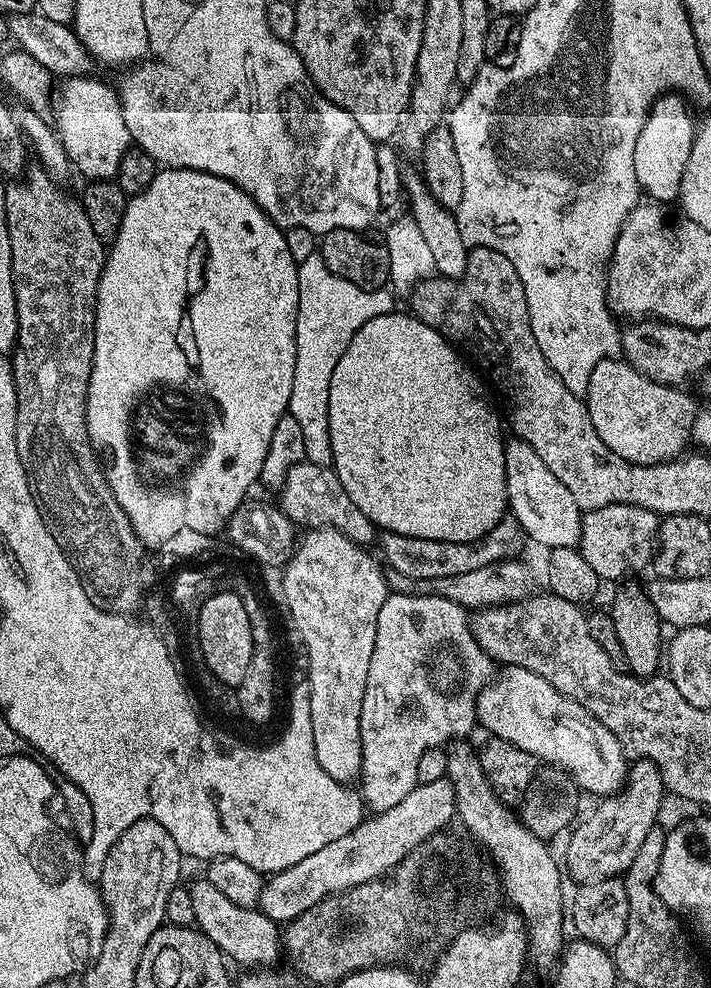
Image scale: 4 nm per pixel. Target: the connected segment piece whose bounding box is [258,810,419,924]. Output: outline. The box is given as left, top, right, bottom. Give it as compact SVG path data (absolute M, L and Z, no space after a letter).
M389 810L377 813L371 825L361 823L346 836L327 843L301 862L287 865L275 873L265 883L259 907L277 924L297 921L302 913L326 897L364 884L375 876L387 875L401 860L418 850L418 846L416 838L400 838L400 834L394 834L394 818L390 818Z

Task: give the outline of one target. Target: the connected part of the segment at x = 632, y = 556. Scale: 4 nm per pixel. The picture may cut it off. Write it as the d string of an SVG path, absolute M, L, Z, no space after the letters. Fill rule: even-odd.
M615 504L604 506L602 510L590 510L583 513L578 527L582 530L579 542L581 554L594 566L594 574L598 574L601 581L620 580L638 576L652 576L653 565L656 563L656 546L662 520L655 512L645 511L644 516L644 560L648 564L636 565L636 515L638 509L635 504Z

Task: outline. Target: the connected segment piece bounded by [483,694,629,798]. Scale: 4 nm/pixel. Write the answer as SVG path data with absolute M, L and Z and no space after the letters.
M558 694L557 696L514 696L512 700L508 700L510 708L508 710L504 708L504 714L500 714L504 718L488 718L490 724L483 729L495 739L510 741L520 750L526 750L543 763L546 761L552 763L552 766L560 767L572 776L576 786L583 791L585 789L592 794L598 794L597 797L600 798L620 792L627 782L629 773L628 760L621 743L618 742L616 735L611 734L610 730L589 712L583 710L572 712L571 700L568 696L564 696L562 708L558 712Z

